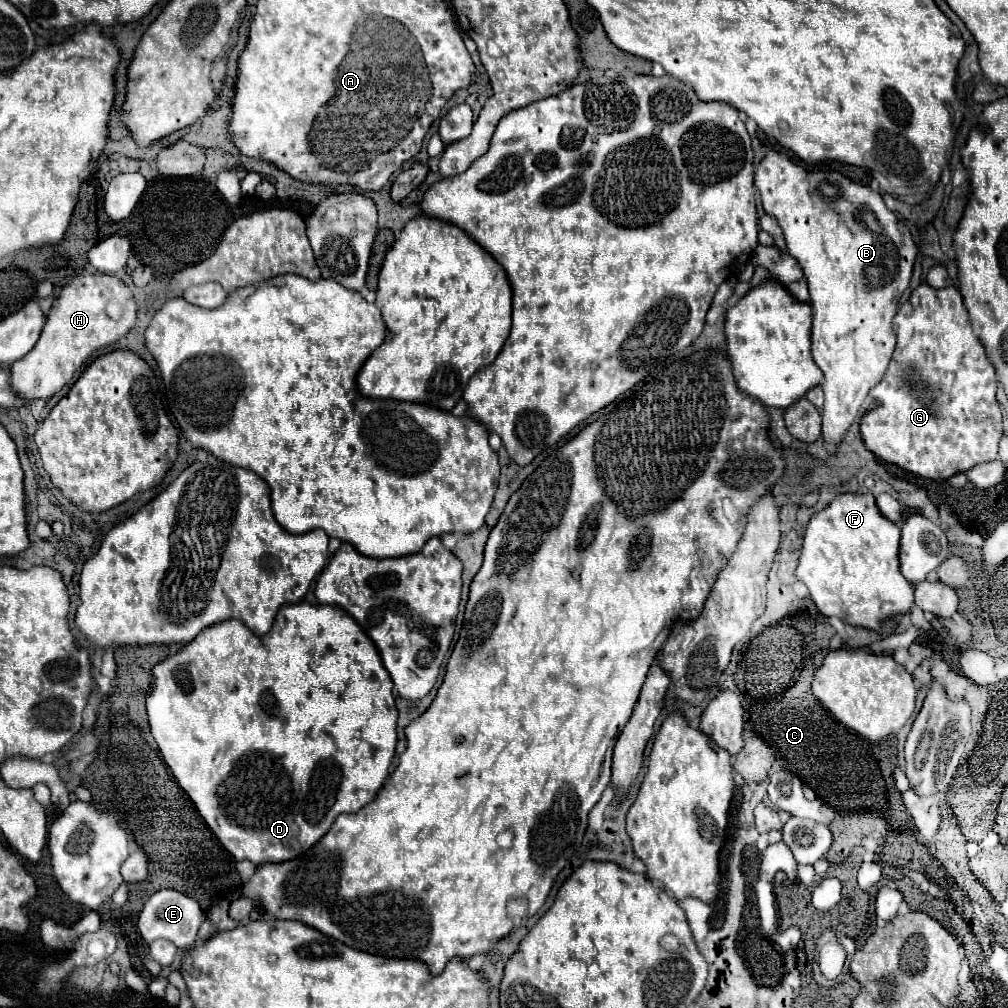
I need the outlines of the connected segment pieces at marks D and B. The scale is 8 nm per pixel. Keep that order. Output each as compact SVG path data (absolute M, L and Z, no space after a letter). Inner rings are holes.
M308 602L282 606L282 610L276 614L270 634L264 634L264 636L256 636L240 620L226 620L226 622L214 624L206 628L204 632L200 632L190 644L182 646L174 656L168 656L166 660L156 664L152 670L152 676L154 676L154 688L150 696L146 698L150 732L154 740L158 742L160 754L166 766L170 768L170 772L174 774L176 782L194 802L198 814L212 828L212 832L218 836L222 846L230 852L230 856L235 861L249 860L256 866L262 866L268 862L286 862L290 858L296 858L298 854L314 846L328 832L328 828L332 826L338 814L358 812L362 806L366 806L376 796L386 776L390 774L390 764L392 764L394 748L396 748L396 720L398 720L398 710L396 710L394 694L392 694L392 682L390 682L390 676L386 674L386 668L382 666L382 660L374 642L362 632L362 628L354 622L354 618L346 614L340 606L330 606L330 604L312 606Z
M770 150L758 164L754 186L762 196L764 212L774 216L784 232L788 252L800 262L808 282L812 306L812 356L824 372L824 408L822 408L822 434L828 452L836 452L836 444L844 438L848 426L856 418L860 404L868 390L880 382L892 358L896 336L892 332L892 318L898 308L898 298L908 288L912 266L918 258L918 244L904 222L886 208L880 192L862 186L844 174L832 170L806 170L796 166L786 154Z

